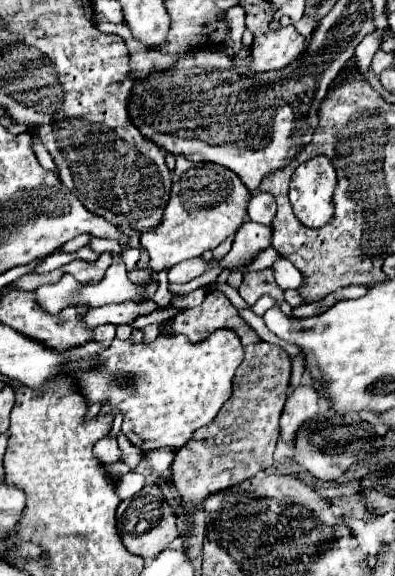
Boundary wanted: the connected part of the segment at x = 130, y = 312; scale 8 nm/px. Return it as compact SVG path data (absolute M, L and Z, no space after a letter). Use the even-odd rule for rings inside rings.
M153 300L147 302L121 302L121 304L109 304L101 308L91 308L85 316L87 326L97 326L97 324L133 324L135 318L151 314L157 310L157 304Z

